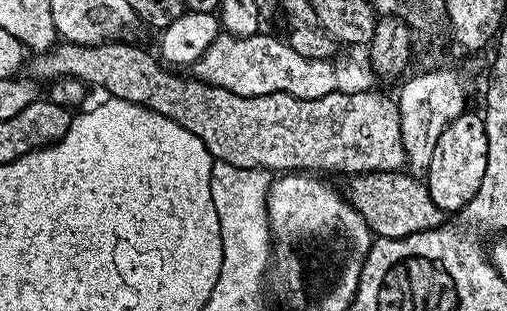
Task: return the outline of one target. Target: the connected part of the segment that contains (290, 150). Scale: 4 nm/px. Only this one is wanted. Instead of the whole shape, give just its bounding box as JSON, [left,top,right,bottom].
[28,42,406,174]

